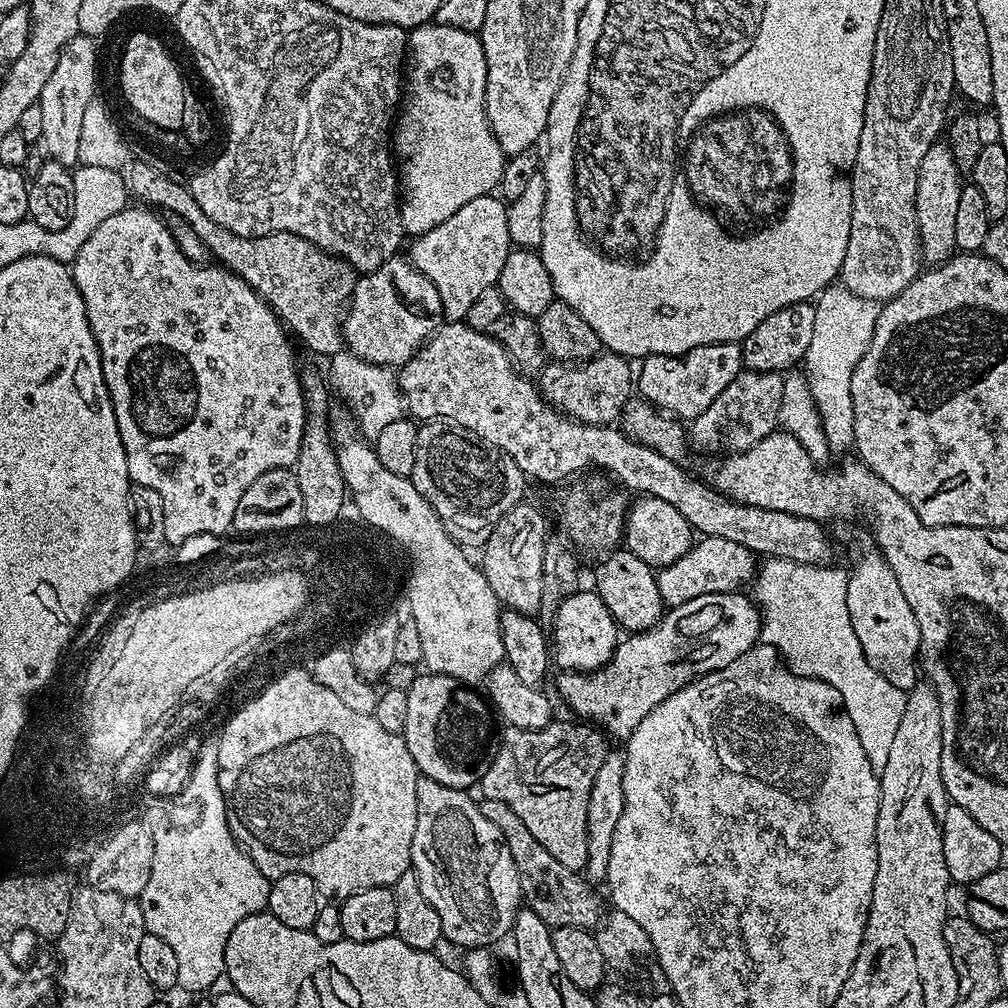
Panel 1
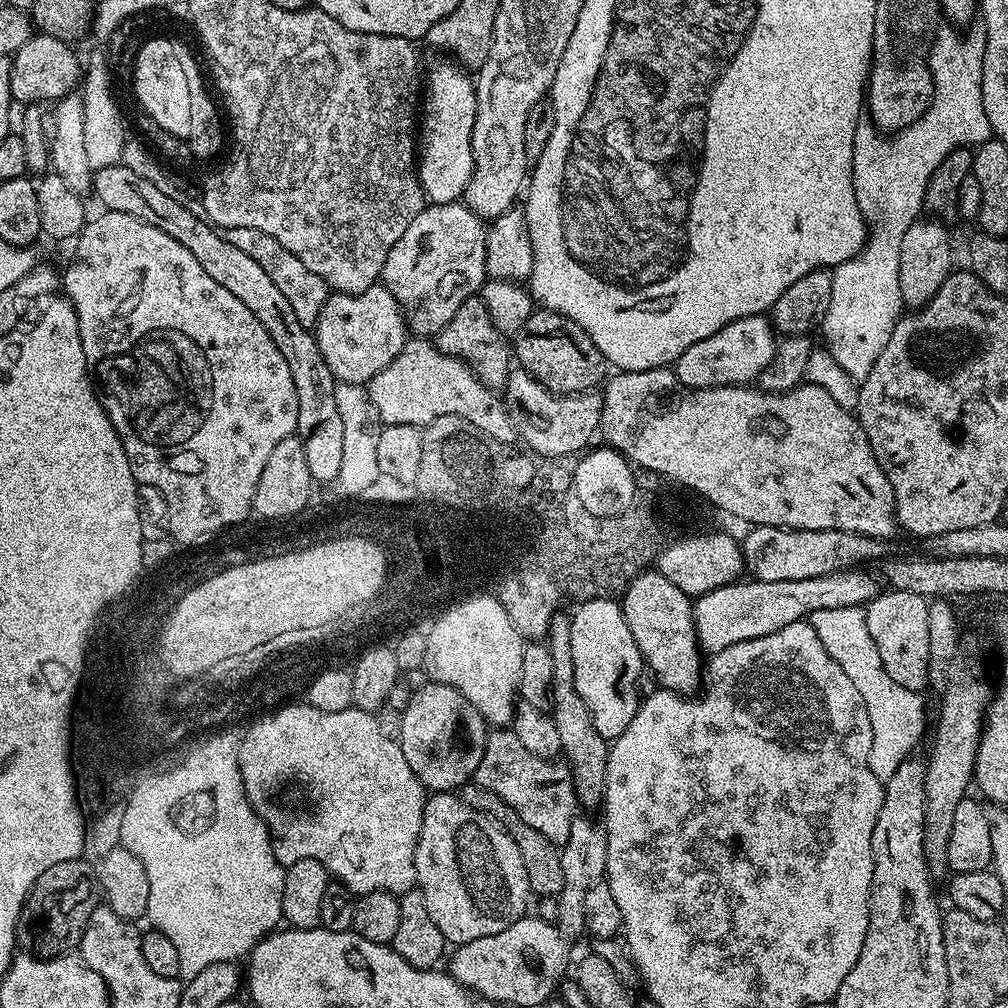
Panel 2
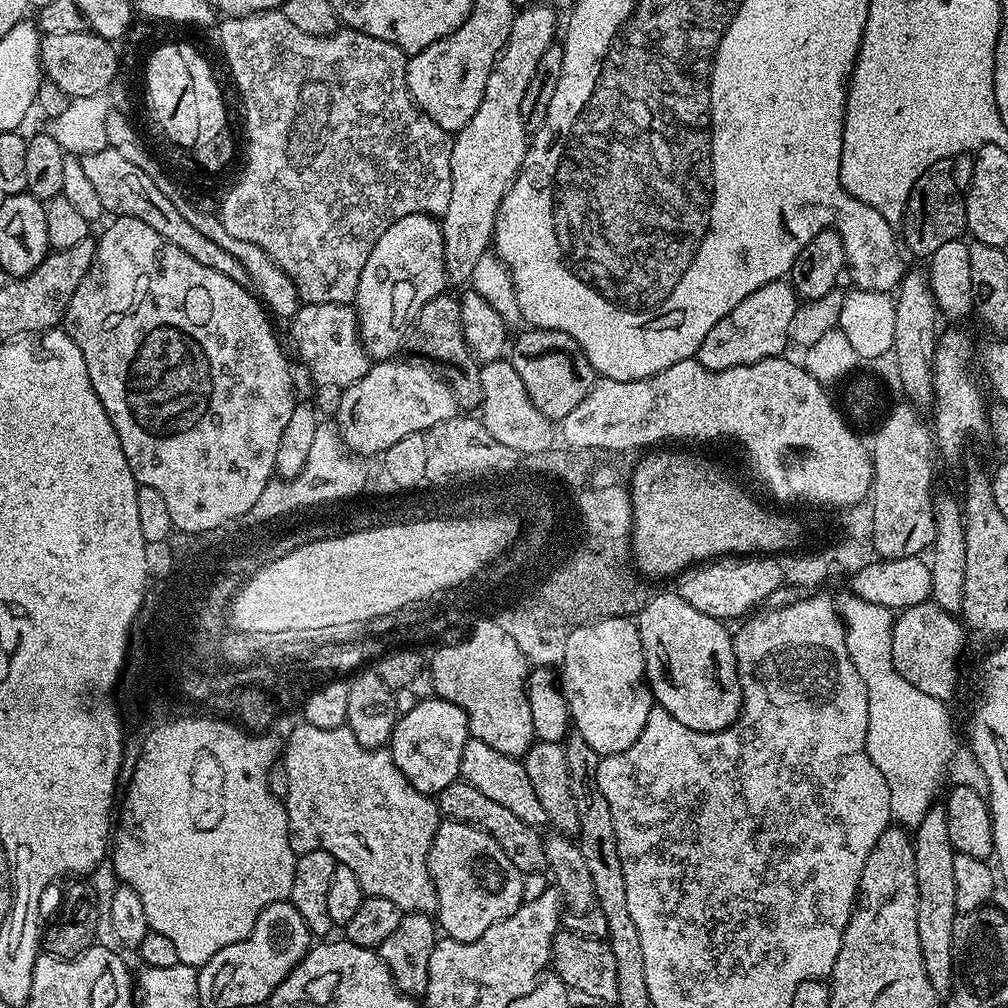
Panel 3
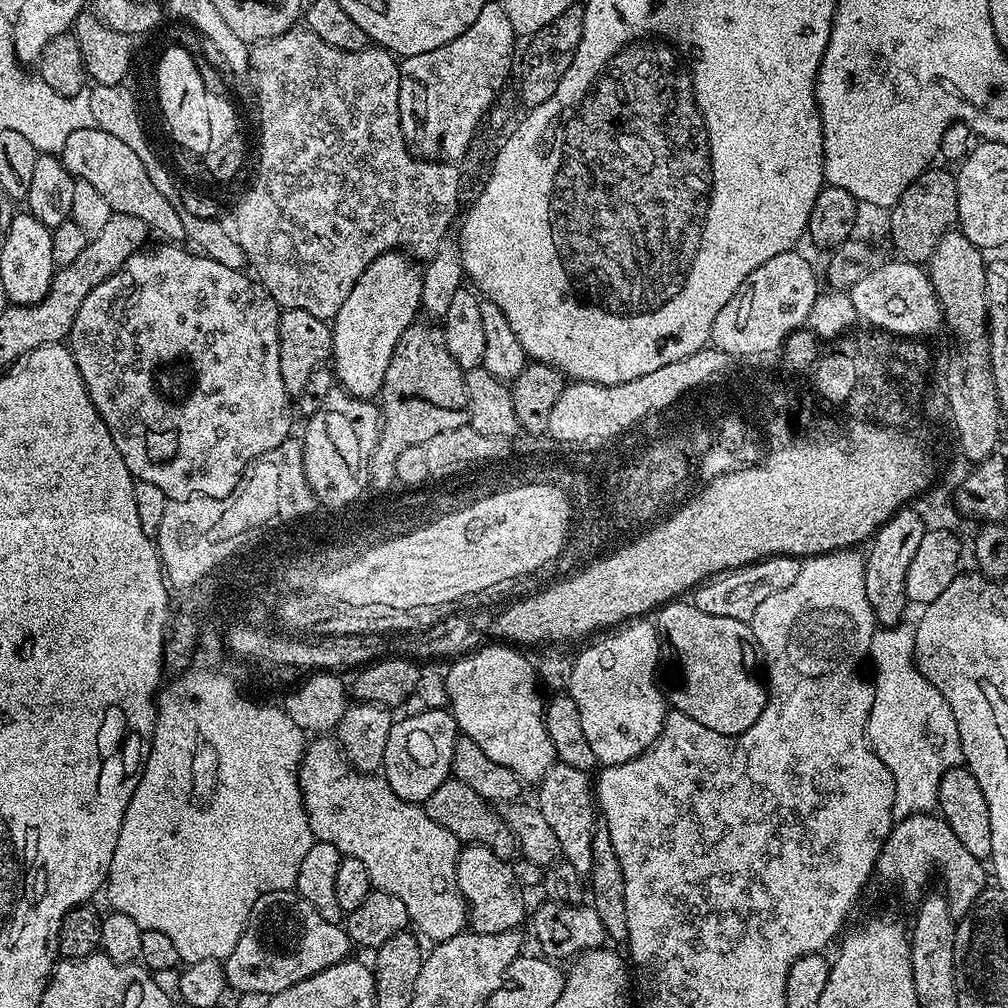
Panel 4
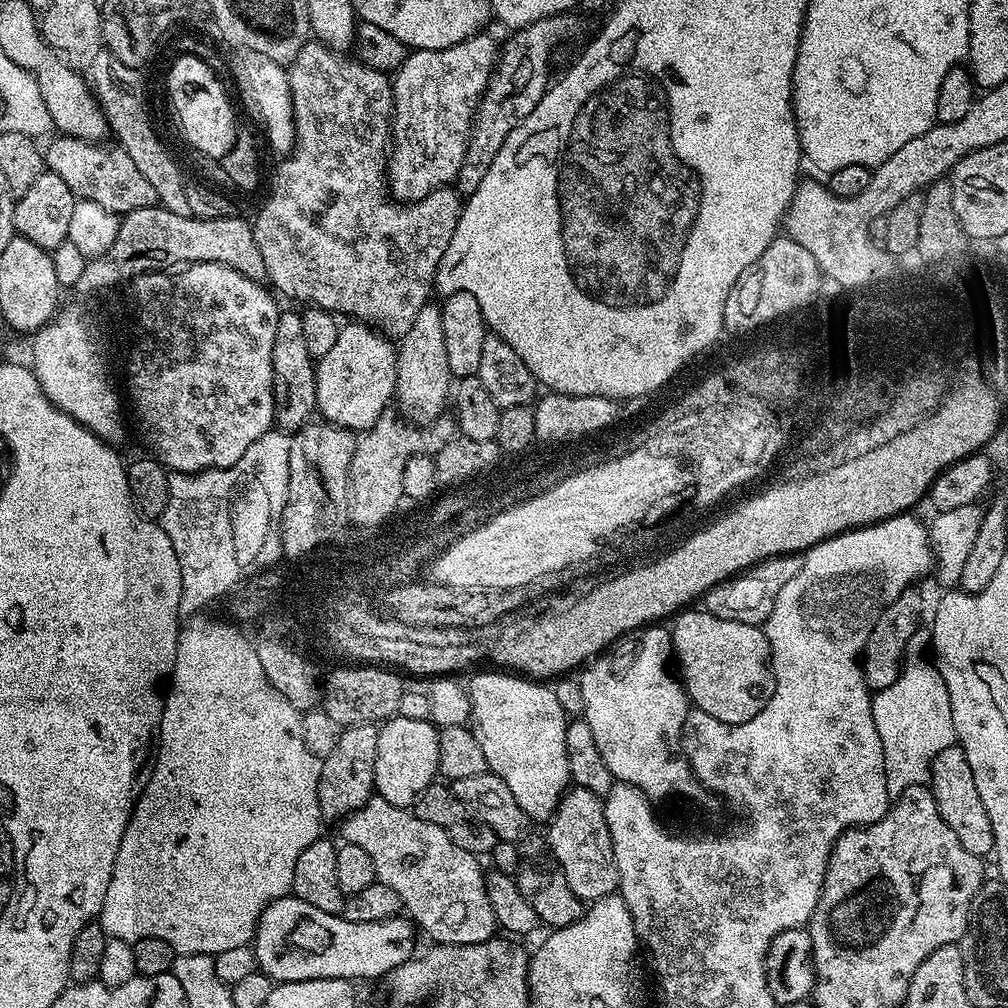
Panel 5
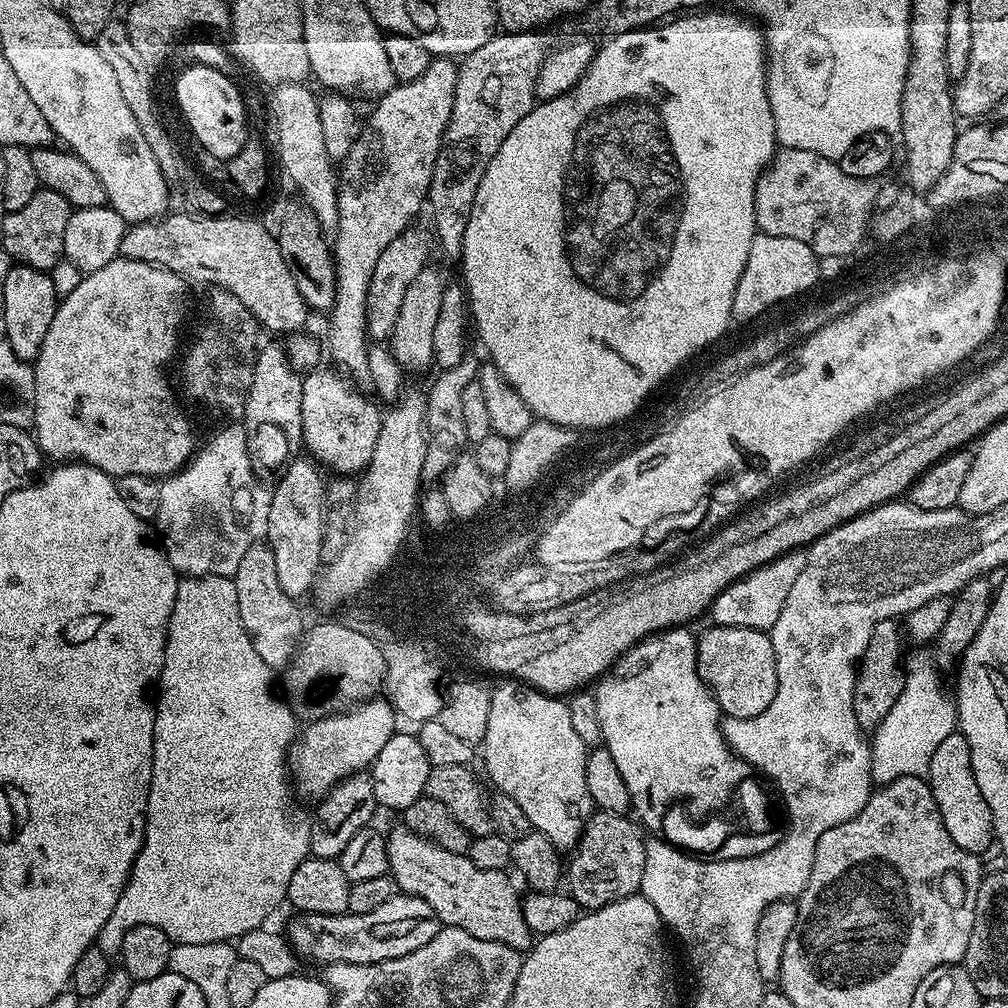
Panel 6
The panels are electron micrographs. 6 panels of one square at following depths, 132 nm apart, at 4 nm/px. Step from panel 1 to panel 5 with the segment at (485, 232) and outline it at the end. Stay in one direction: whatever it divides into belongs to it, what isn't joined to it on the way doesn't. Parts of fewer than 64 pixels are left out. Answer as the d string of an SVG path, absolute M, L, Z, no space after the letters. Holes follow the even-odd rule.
M363 322L345 323L338 334L338 342L334 342L334 347L315 365L319 415L324 415L321 417L327 423L337 424L353 434L363 434L372 428L381 414L389 411L390 401L396 395L396 350L397 345L377 329Z

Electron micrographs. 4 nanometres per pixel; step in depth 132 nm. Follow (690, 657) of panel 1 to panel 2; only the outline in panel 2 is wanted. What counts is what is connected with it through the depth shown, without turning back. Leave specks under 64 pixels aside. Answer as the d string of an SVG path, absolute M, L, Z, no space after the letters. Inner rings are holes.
M862 570L831 572L822 578L802 578L802 582L762 582L744 578L718 590L710 590L695 597L692 606L696 643L705 653L711 654L726 650L726 646L734 646L736 642L774 634L774 630L811 617L818 610L866 606L878 595L878 587L870 573L858 571Z

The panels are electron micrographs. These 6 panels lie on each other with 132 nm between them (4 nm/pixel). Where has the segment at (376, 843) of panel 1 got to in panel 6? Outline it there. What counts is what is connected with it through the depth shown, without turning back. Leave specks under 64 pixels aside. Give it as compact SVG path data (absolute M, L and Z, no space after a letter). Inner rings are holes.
M397 826L386 836L388 842L388 871L396 887L403 895L417 896L422 902L430 904L430 910L440 919L441 925L458 930L466 930L466 934L474 934L474 938L482 938L486 942L498 942L517 950L532 947L534 937L530 926L526 926L526 918L522 914L522 900L516 897L516 888L508 881L507 871L482 870L474 866L467 854L454 854L450 850L442 850L434 842L414 834L408 828Z

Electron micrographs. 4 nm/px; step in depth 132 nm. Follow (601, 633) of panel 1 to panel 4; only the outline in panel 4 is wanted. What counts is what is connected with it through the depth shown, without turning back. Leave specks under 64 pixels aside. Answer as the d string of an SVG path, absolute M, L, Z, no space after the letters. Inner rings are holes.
M633 618L600 638L597 644L582 649L578 654L575 653L566 692L574 698L574 706L578 706L582 731L590 741L597 761L607 766L638 758L657 740L664 725L666 696L657 676L660 666L660 634L651 619Z

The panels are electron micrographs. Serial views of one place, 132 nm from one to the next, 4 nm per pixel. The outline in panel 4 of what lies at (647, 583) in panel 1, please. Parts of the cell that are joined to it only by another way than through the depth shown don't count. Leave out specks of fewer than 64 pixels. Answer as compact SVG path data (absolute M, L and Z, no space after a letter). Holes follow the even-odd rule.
M690 602L663 605L654 623L660 634L658 672L667 703L718 734L737 736L750 730L768 701L765 681L756 677L758 649L751 627L742 620L702 614Z

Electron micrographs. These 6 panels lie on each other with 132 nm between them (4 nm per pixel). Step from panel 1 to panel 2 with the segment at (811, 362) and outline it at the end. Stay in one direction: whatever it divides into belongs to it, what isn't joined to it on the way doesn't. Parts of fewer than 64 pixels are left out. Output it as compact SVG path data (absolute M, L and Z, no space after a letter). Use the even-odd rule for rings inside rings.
M941 27L937 31L936 39L932 42L932 51L928 53L928 65L932 71L932 100L928 104L928 109L922 113L916 121L910 126L901 128L891 138L881 134L876 125L871 122L861 122L857 124L854 130L854 158L852 159L852 181L854 182L854 198L858 198L858 206L865 217L870 218L870 235L866 241L866 247L863 253L847 260L841 264L835 265L831 269L832 273L832 289L830 290L830 310L826 310L826 318L822 325L822 333L824 332L823 347L832 355L834 362L838 362L838 366L842 366L842 370L846 370L849 380L859 382L866 378L866 374L870 374L870 370L874 366L874 362L878 358L878 354L882 354L882 346L886 346L886 342L890 342L890 334L894 330L894 326L900 320L902 313L905 311L906 305L902 298L902 292L898 286L898 254L902 250L902 237L906 235L906 230L910 230L910 226L921 219L924 207L924 191L930 182L930 174L934 174L934 170L938 170L938 166L942 162L942 158L946 158L946 154L950 154L959 148L971 149L973 146L985 144L986 141L993 139L992 127L990 126L990 118L986 118L986 110L982 106L982 62L984 61L984 32L972 32L963 40L956 31L951 27Z

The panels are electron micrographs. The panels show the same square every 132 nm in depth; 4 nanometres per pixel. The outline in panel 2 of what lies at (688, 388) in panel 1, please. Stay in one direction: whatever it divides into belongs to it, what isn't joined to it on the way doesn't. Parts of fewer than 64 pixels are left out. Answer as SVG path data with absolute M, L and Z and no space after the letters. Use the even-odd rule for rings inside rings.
M767 315L738 318L722 326L718 334L702 338L702 342L694 342L690 350L686 350L676 359L674 371L677 378L690 389L721 388L727 384L748 386L770 366L777 343L777 333Z

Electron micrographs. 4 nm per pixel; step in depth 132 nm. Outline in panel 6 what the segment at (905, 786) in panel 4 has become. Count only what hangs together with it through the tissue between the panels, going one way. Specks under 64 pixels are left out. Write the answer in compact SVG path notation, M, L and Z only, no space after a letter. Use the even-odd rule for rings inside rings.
M928 650L916 651L920 652L906 660L902 694L898 694L894 706L890 706L890 714L882 718L870 736L870 770L877 785L889 784L907 776L927 777L934 750L938 750L938 745L958 728L956 705L953 697L944 693L944 684L940 681L942 672L933 653Z

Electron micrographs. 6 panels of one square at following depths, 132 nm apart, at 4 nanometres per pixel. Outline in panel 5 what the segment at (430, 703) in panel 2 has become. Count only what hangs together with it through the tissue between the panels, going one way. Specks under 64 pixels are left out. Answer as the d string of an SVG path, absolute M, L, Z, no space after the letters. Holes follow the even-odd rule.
M395 715L379 725L378 758L374 758L374 789L379 799L399 808L411 809L416 799L437 779L439 731L431 720Z

